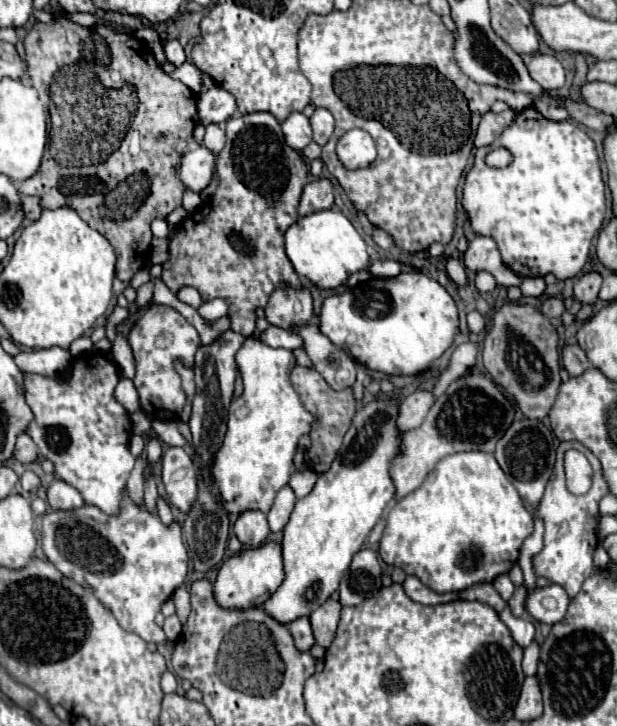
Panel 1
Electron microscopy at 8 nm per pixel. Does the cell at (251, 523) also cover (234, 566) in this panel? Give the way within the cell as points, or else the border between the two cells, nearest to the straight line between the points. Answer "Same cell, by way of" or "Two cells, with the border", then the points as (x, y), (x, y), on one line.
Two cells, with the border (244, 548), (257, 548), (258, 546), (261, 546), (263, 543), (265, 543)

